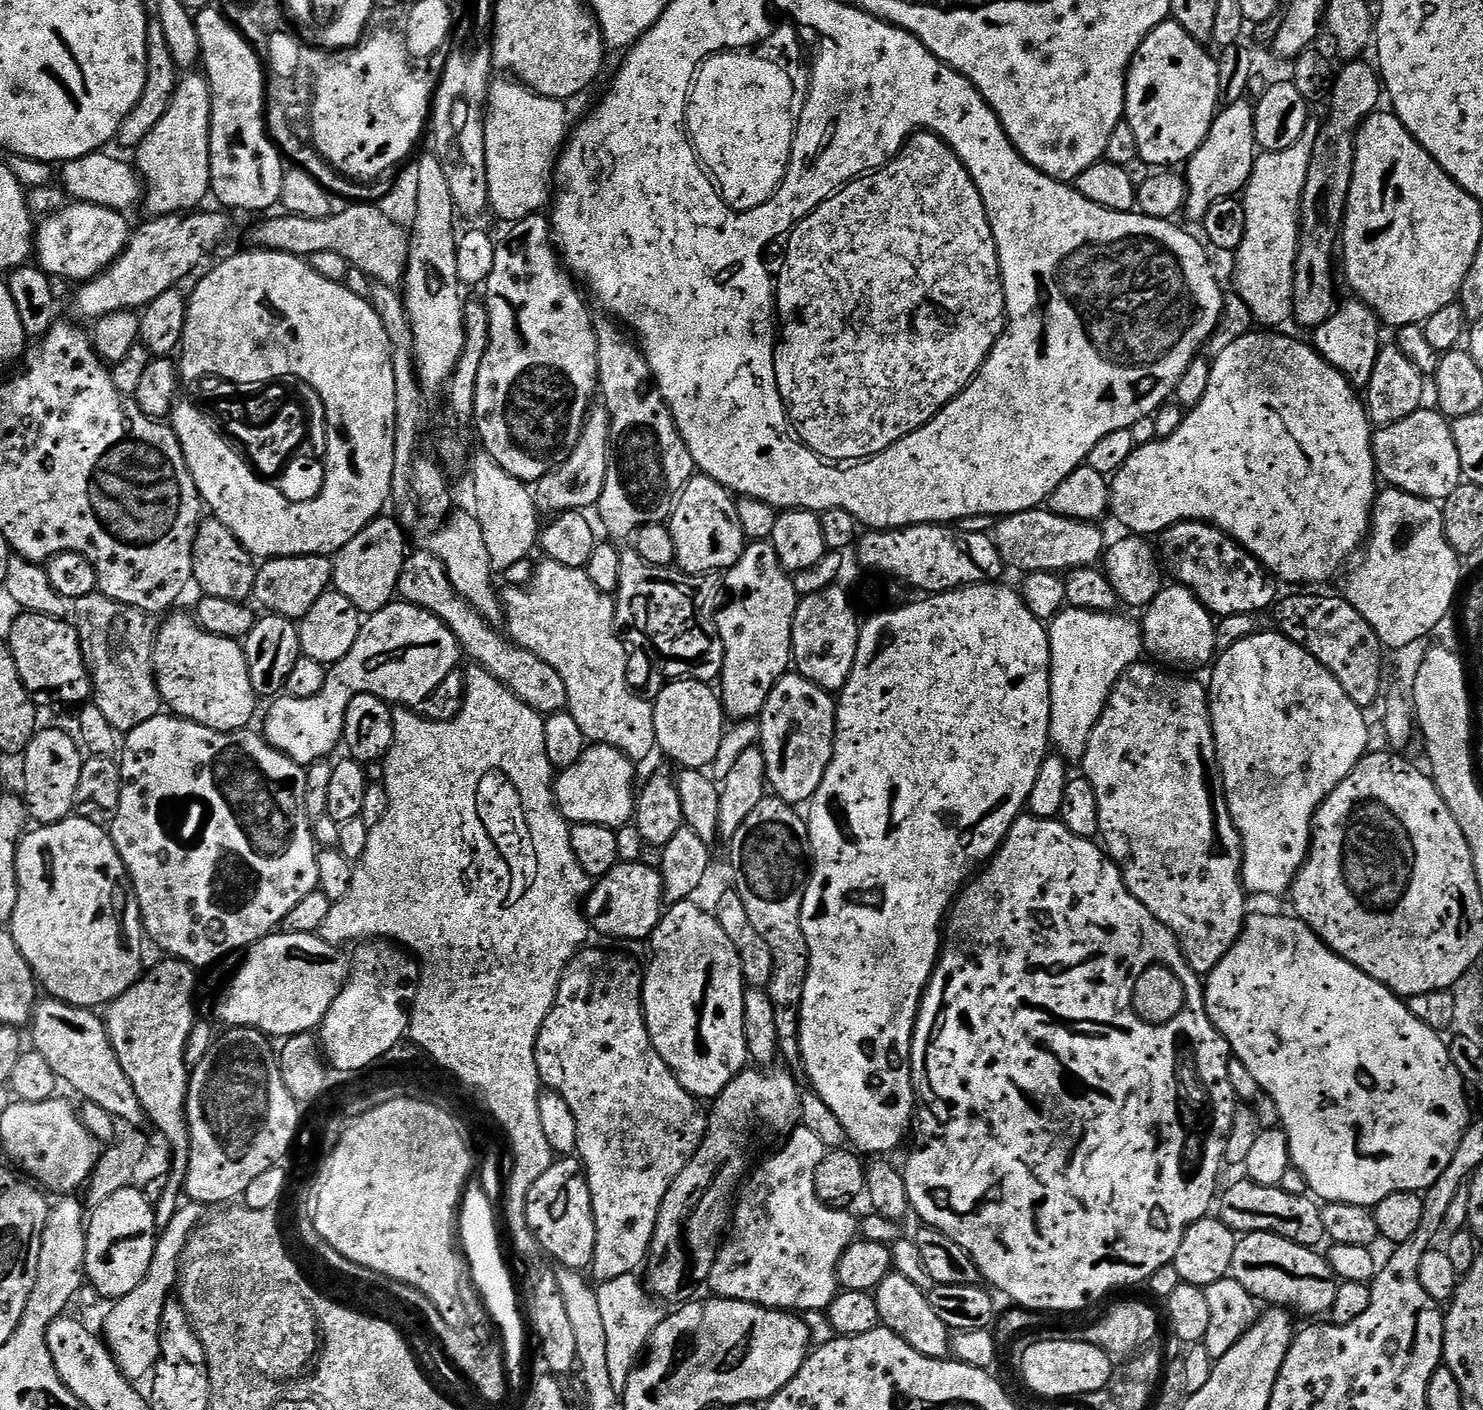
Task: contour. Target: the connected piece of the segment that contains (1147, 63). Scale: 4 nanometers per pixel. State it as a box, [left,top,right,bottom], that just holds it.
[1124,20,1221,170]

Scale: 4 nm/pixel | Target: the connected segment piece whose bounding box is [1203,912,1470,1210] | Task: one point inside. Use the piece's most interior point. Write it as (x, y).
(1371, 1104)

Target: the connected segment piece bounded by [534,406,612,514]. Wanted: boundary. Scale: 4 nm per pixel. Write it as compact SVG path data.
M592 406L584 418L584 429L570 451L542 479L535 481L536 506L541 513L559 514L568 511L595 509L600 502L602 486L606 482L608 465L608 439L610 438L610 414L602 406Z

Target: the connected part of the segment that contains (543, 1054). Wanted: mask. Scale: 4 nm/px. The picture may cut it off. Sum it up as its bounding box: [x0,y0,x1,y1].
[536,947,706,1282]

